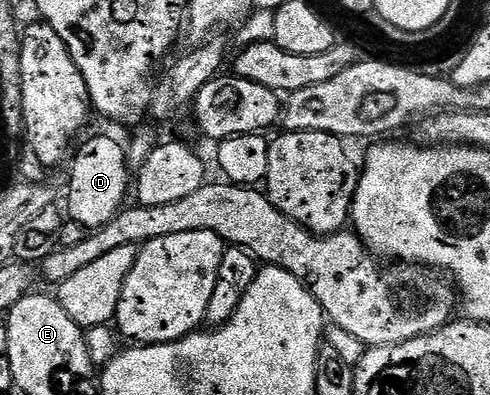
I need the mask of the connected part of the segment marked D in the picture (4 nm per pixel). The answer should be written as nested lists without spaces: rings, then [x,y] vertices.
[[[96,135],[82,143],[79,144],[80,156],[71,160],[72,180],[68,183],[66,215],[71,222],[97,229],[114,221],[125,206],[124,198],[130,195],[130,164],[125,144],[108,135]]]

